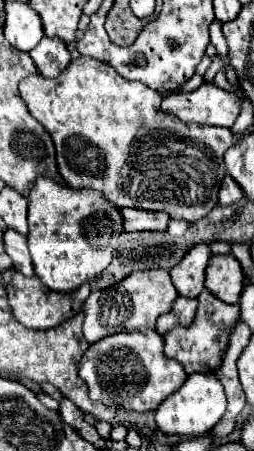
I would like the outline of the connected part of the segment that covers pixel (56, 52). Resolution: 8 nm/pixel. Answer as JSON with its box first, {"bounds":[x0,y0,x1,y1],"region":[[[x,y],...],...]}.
{"bounds":[30,36,72,78],"region":[[[48,36],[42,38],[42,42],[30,52],[30,56],[32,56],[36,68],[48,78],[58,76],[72,60],[68,46],[62,40],[50,40]]]}

